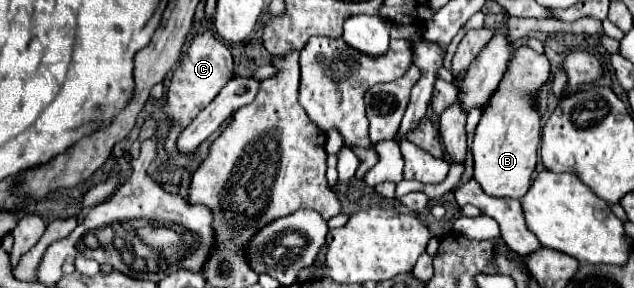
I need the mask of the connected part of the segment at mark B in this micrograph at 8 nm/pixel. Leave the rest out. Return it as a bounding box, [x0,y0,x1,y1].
[471,46,549,198]

